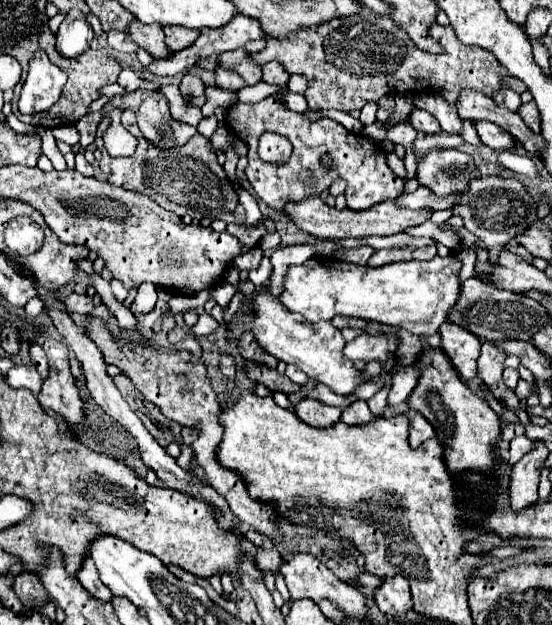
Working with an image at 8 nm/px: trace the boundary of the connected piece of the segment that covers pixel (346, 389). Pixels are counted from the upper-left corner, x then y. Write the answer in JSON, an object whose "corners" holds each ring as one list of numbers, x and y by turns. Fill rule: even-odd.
{"corners":[[255,293,249,299,249,307,255,315,251,333,255,335,255,343,269,355,277,357,283,363,291,363,299,367,303,373,307,373,311,379,317,379,319,383,325,383,329,389,333,389,337,395,349,395,355,387,359,387,363,381,361,371,355,371,353,363,343,357,345,339,339,329,335,329,329,321,321,323,309,323,297,313,287,311,277,297,271,293]]}

